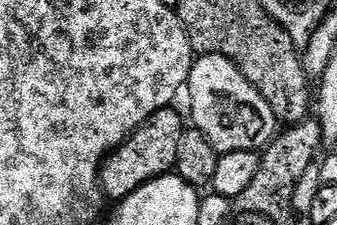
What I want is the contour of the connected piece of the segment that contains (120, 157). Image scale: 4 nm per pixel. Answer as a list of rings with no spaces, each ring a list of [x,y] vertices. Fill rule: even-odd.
[[[175,108],[158,110],[145,120],[132,134],[115,150],[103,159],[99,172],[99,182],[103,193],[112,203],[118,204],[128,198],[137,188],[149,184],[158,178],[172,173],[177,164],[177,148],[181,148],[181,136],[185,123]]]

